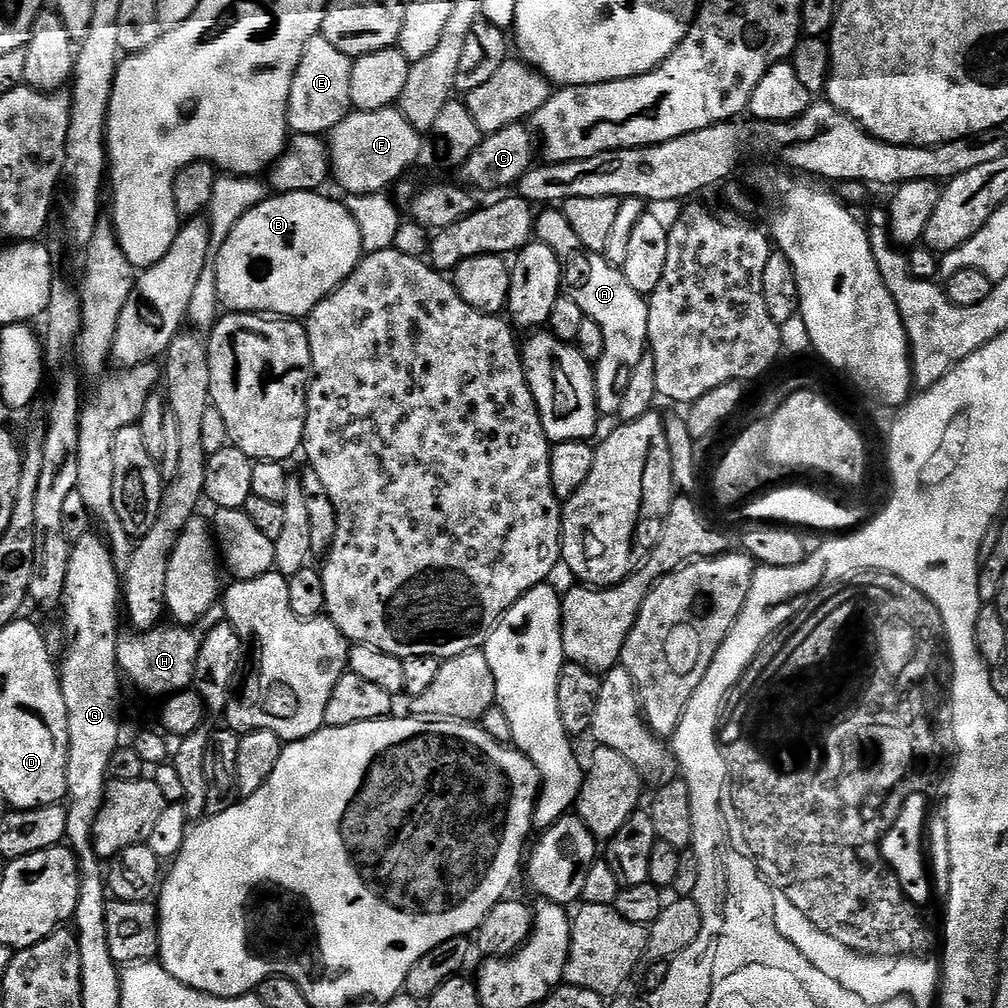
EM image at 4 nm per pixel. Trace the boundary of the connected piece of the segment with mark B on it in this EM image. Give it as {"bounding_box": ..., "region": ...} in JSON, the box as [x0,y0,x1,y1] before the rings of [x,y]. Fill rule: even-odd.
{"bounding_box":[214,194,364,318],"region":[[[272,194],[234,226],[214,261],[218,294],[225,309],[304,318],[355,270],[364,252],[359,224],[345,203],[320,195],[324,194]]]}

